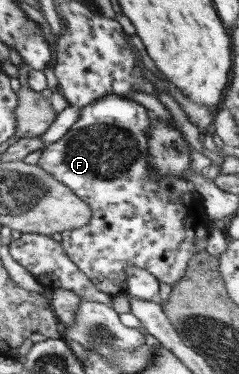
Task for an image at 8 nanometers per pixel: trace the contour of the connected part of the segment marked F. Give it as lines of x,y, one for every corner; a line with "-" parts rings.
107,95
100,100
93,101
93,104
81,108
79,110
79,121
73,125
73,128
61,140
54,145
47,146
43,150
43,156
41,156
41,160
38,163
47,173
57,177
57,181
68,185
83,201
87,201
91,205
94,214
91,216
91,220
89,220
89,224
61,233
62,238
60,242
67,250
69,257
75,262
75,265
93,281
97,288
113,296
119,293
128,293
127,269
129,267
143,267
143,269
154,273
160,282
165,281
165,283
174,286
185,277
192,257
196,256
197,253
205,251
209,245
209,235
211,235
211,226
209,224
213,221
211,221
207,210
205,210
201,194
195,191
195,184
189,182
185,176
181,176
181,178
179,176
157,176
153,172
153,168
151,168
149,139
154,129
153,123
155,123
153,116
149,115
149,110
141,103
131,98

